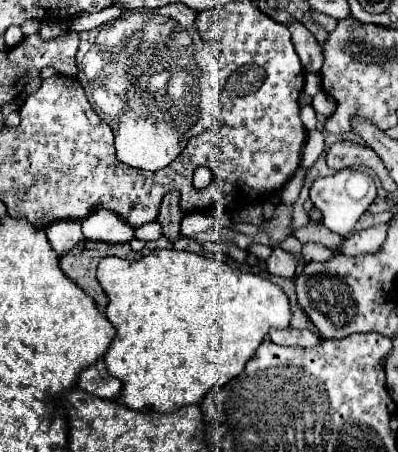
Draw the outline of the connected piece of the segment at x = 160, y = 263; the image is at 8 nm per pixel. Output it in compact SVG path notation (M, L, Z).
M157 249L151 255L141 257L137 261L127 261L127 259L121 259L121 257L105 257L97 265L97 281L101 283L101 287L103 287L103 291L105 291L107 299L109 299L109 305L107 305L105 315L111 321L111 325L115 327L115 331L117 331L115 337L113 337L113 341L111 341L111 345L109 345L109 349L107 349L107 353L105 353L107 371L123 383L121 393L119 393L119 397L115 401L121 401L125 407L135 409L135 411L139 411L139 409L151 409L151 411L159 411L159 413L171 413L171 411L181 409L185 405L197 405L197 403L201 403L203 397L207 395L207 391L213 385L227 383L227 381L231 381L231 377L239 375L245 369L245 363L253 357L255 349L265 339L265 335L269 333L271 327L285 329L285 327L289 327L289 321L291 321L289 299L281 291L281 287L273 285L269 279L263 279L259 275L231 269L229 265L217 263L215 259L207 259L207 257L201 257L197 253L189 253L189 251Z

